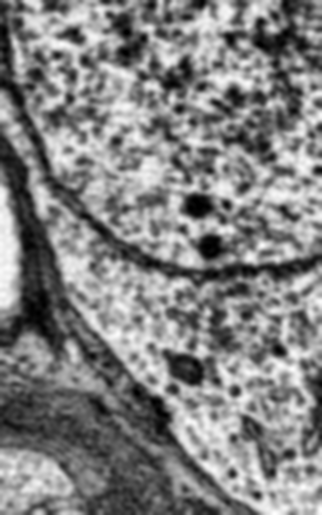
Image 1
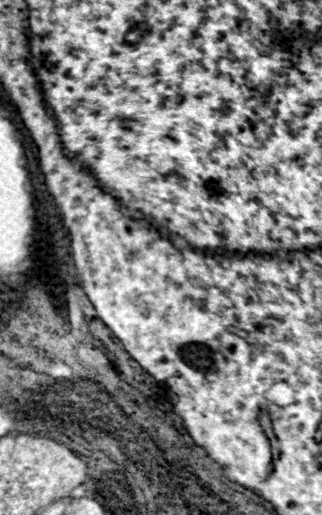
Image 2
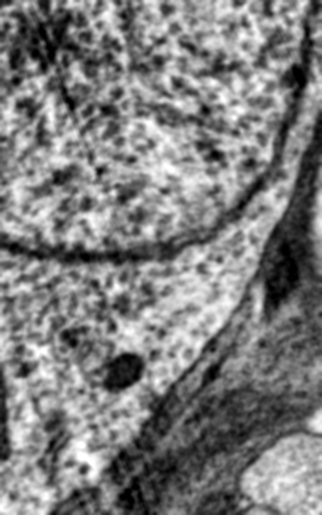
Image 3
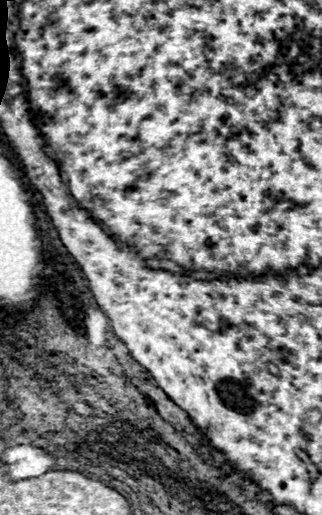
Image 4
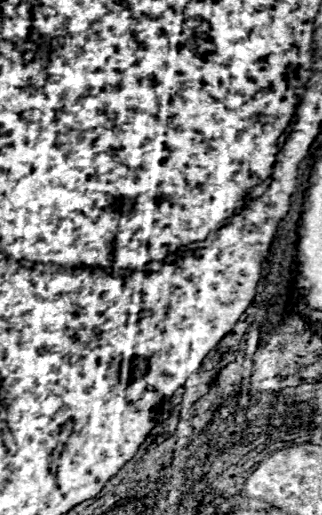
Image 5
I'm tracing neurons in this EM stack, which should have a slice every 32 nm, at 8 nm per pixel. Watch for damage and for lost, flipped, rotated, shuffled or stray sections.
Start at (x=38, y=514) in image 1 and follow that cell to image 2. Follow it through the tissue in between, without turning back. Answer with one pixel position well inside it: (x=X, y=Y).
(x=55, y=511)

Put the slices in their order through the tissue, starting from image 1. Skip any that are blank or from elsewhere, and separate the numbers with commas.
1, 5, 2, 3, 4

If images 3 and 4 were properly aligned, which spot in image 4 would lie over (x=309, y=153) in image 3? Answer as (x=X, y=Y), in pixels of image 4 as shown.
(x=34, y=192)

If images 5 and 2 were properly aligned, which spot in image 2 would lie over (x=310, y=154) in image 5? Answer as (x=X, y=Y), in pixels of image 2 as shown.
(x=26, y=137)

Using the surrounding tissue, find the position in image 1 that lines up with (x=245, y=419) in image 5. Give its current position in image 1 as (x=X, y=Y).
(x=76, y=419)

